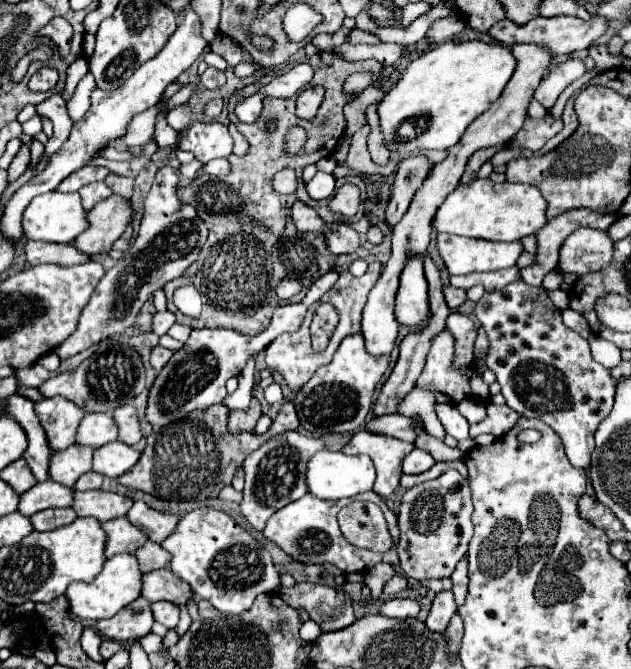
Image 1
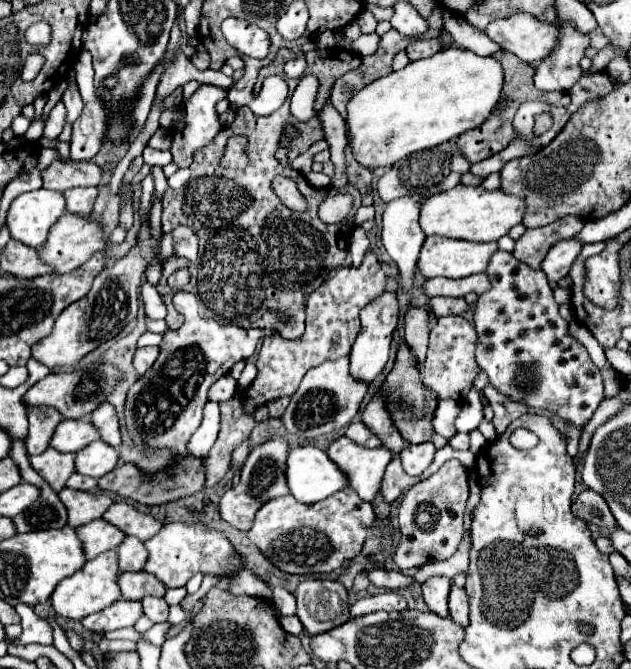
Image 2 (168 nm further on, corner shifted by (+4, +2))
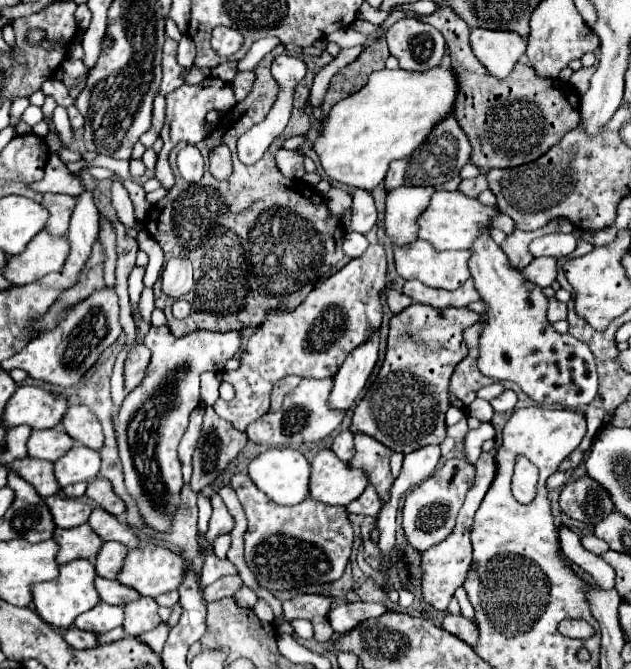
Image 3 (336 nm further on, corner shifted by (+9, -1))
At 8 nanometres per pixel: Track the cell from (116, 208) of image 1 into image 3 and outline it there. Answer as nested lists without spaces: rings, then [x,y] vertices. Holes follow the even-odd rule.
[[[40,231],[22,255],[10,257],[6,265],[6,279],[14,285],[28,285],[42,279],[48,273],[60,271],[70,255],[70,243],[62,235]]]

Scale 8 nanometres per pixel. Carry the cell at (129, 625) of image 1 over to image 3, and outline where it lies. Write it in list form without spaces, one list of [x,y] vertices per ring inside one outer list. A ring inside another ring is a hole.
[[[98,603],[94,609],[78,615],[74,627],[86,629],[92,633],[108,633],[124,623],[124,609],[118,605]]]

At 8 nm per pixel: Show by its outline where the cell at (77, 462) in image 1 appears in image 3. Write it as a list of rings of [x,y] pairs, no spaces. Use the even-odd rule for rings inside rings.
[[[24,457],[18,459],[10,465],[22,479],[32,483],[38,491],[40,497],[50,497],[60,491],[60,485],[54,477],[54,463],[46,459],[34,459],[34,457]]]

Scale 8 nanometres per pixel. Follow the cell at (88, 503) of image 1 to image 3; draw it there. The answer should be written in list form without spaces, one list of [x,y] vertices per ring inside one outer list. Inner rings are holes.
[[[52,495],[46,499],[54,523],[62,529],[70,529],[70,527],[78,527],[82,523],[88,521],[90,513],[92,513],[92,505],[78,501],[78,499],[68,499],[68,497],[60,497],[60,495]]]

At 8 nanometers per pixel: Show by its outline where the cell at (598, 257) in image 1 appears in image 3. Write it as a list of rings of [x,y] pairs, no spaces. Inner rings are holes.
[[[538,257],[528,267],[524,267],[522,273],[526,273],[526,279],[536,283],[538,287],[550,287],[556,279],[556,257]]]

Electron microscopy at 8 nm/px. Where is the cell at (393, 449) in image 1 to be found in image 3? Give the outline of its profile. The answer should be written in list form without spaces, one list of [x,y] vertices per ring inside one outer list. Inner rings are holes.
[[[322,449],[312,461],[310,499],[346,507],[364,493],[366,485],[366,471],[338,459],[332,449]]]

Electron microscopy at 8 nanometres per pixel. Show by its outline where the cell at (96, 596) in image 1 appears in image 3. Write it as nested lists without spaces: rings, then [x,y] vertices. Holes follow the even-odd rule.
[[[76,559],[74,563],[60,565],[58,579],[34,585],[36,613],[52,627],[70,627],[80,613],[90,611],[96,607],[96,603],[100,603],[100,595],[94,587],[94,579],[96,579],[96,569],[88,559]]]

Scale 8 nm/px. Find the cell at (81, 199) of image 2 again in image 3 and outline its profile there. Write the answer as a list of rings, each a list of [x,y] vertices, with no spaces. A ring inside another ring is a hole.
[[[46,193],[42,199],[42,205],[50,211],[50,219],[46,223],[46,229],[54,235],[66,235],[68,221],[70,221],[74,205],[76,205],[76,197]]]

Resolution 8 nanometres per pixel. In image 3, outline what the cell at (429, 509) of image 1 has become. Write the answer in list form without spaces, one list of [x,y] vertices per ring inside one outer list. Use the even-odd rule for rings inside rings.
[[[448,459],[444,461],[428,479],[424,479],[418,487],[414,487],[402,507],[402,529],[408,539],[408,543],[424,553],[442,539],[446,539],[456,525],[456,515],[462,507],[462,499],[466,497],[466,491],[470,483],[474,481],[474,467],[466,463],[464,459]]]

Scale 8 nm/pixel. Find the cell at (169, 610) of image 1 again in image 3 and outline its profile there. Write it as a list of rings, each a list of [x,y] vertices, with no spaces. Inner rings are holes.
[[[140,597],[138,601],[132,601],[124,605],[124,629],[128,635],[136,637],[142,631],[152,631],[160,625],[158,617],[158,603],[152,597]]]

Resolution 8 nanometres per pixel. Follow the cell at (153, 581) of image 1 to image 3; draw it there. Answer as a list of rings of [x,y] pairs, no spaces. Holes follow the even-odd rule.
[[[96,577],[96,587],[98,587],[102,601],[104,601],[104,597],[108,597],[106,603],[110,603],[110,605],[126,605],[134,599],[140,599],[138,591],[134,591],[132,587],[124,587],[122,583],[110,581],[104,577]]]

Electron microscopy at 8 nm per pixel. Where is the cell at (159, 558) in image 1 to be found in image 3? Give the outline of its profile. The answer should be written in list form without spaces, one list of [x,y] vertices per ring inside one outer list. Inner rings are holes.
[[[106,541],[102,545],[96,561],[94,561],[98,575],[104,577],[104,579],[116,579],[118,573],[122,571],[122,567],[124,567],[126,553],[128,553],[128,549],[122,543]]]

